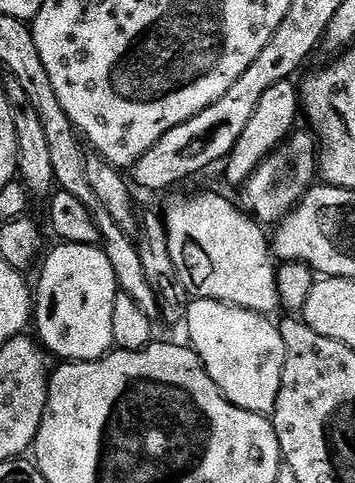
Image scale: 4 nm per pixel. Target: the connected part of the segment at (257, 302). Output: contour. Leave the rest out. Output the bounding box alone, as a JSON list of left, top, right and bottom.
[163,192,282,317]

